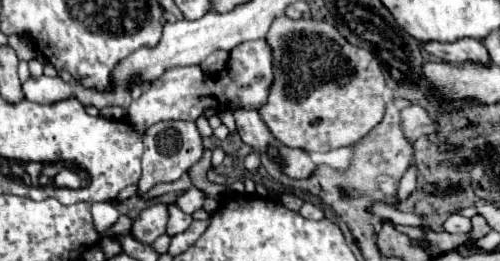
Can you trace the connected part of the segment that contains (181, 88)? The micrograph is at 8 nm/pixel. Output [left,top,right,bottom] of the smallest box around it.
[127,40,273,132]

